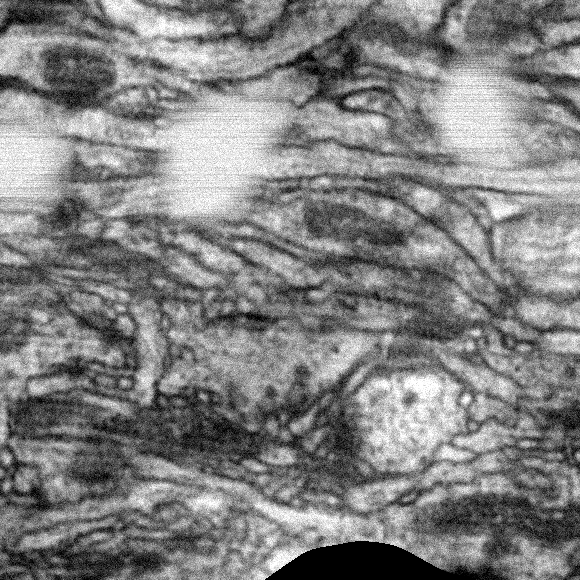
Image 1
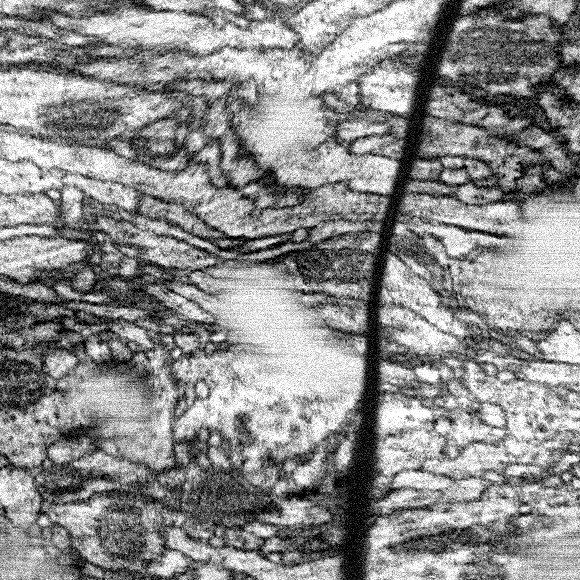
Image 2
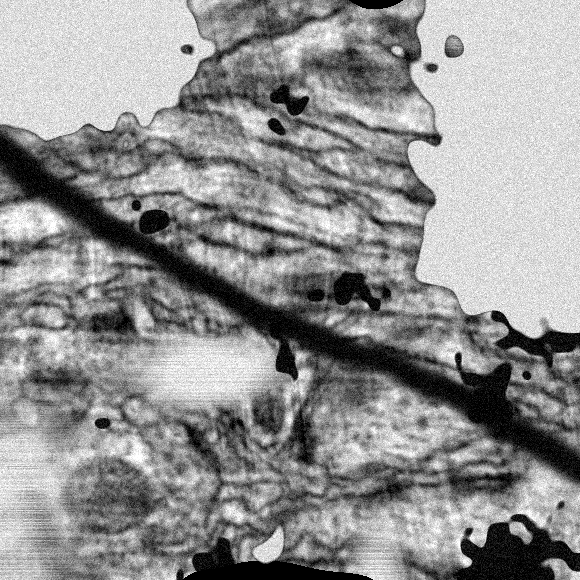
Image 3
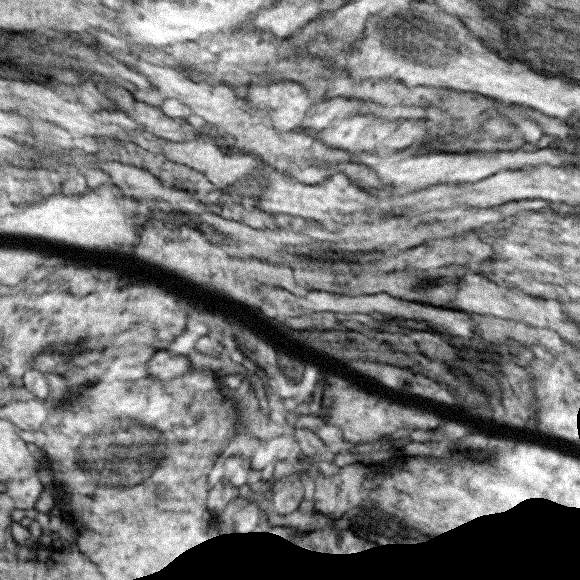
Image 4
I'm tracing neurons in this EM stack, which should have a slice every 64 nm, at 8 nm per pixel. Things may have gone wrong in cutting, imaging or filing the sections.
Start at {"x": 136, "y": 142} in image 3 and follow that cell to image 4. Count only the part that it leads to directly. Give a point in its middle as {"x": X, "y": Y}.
{"x": 175, "y": 110}

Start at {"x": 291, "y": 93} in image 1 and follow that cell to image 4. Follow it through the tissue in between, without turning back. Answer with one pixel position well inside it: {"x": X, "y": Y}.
{"x": 288, "y": 107}

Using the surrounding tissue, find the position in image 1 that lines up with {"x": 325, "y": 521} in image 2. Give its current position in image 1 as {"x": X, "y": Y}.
{"x": 311, "y": 468}

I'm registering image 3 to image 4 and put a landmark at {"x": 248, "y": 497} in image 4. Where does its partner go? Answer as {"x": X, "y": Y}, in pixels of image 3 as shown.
{"x": 252, "y": 535}

